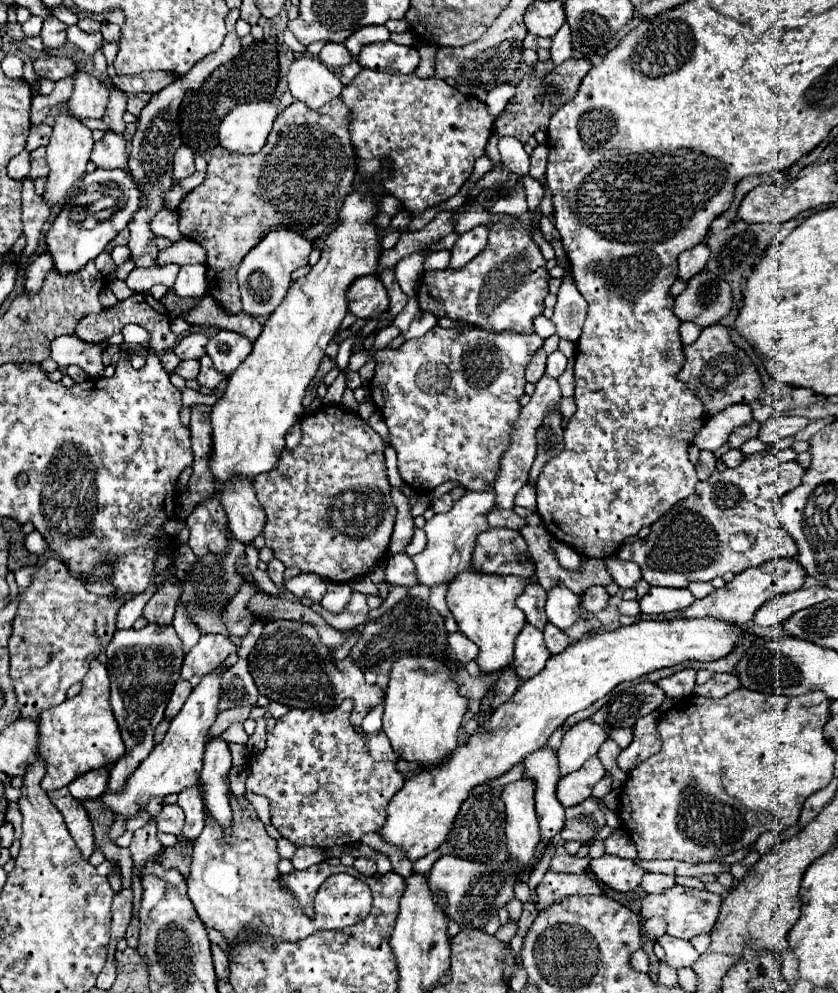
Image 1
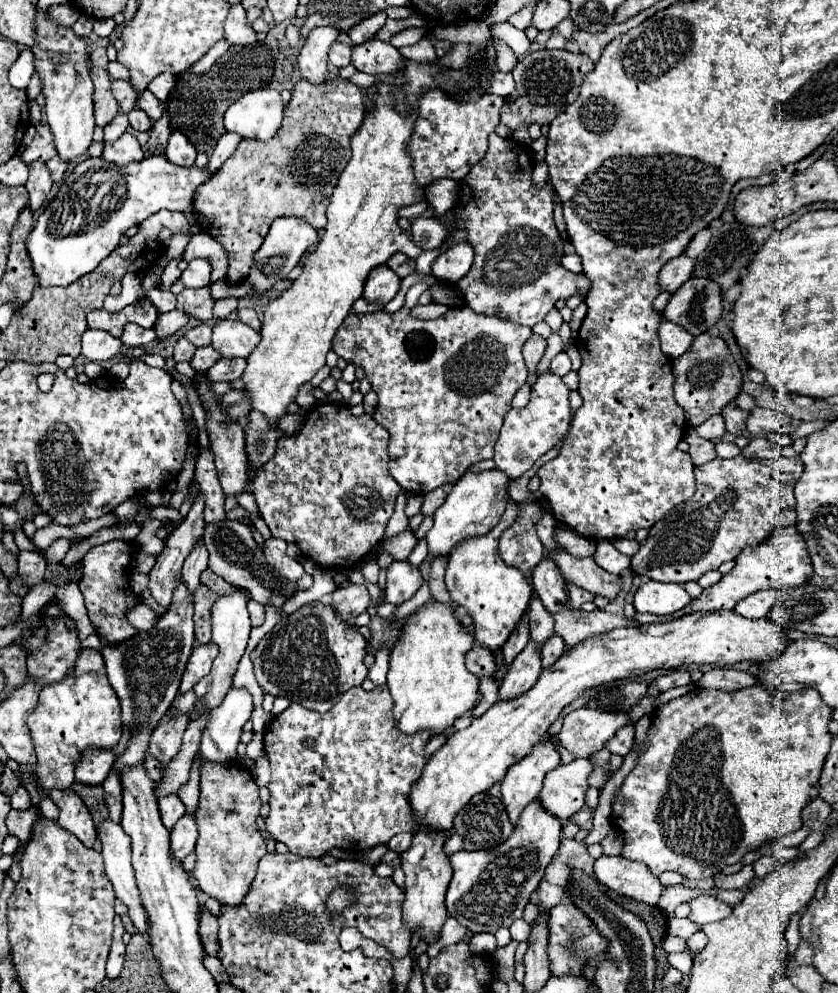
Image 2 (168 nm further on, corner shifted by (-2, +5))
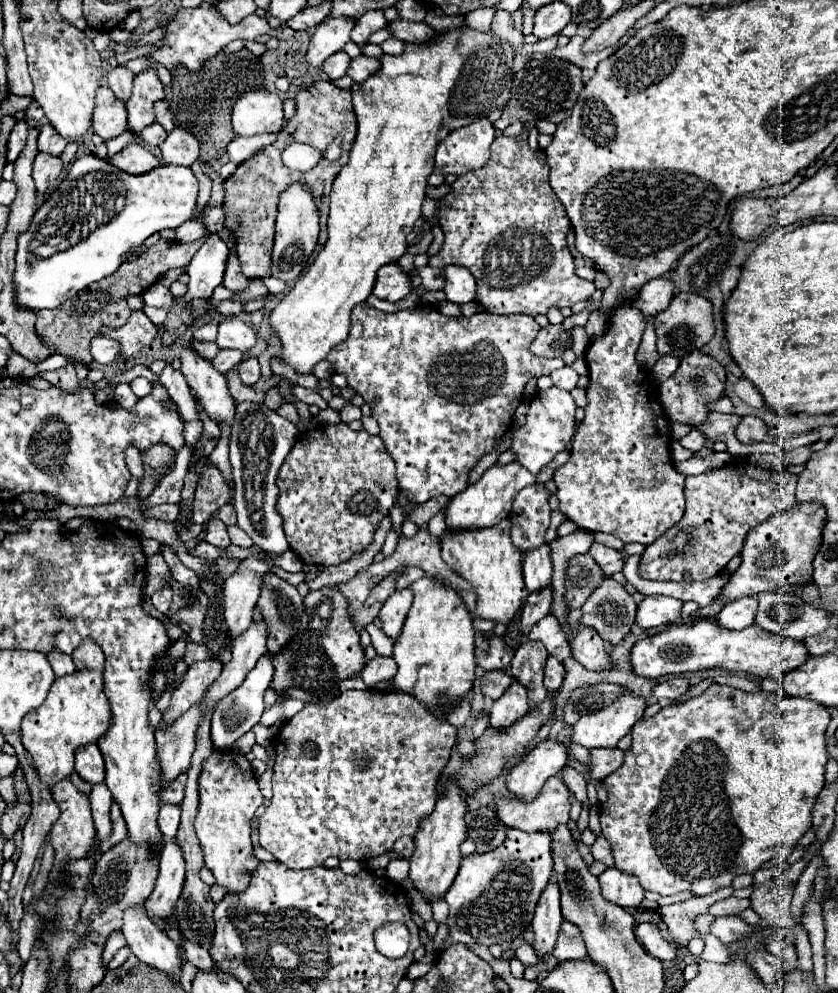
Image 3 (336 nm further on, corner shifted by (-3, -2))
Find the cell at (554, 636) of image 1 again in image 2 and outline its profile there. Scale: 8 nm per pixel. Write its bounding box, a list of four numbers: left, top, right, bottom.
[542,635,564,669]

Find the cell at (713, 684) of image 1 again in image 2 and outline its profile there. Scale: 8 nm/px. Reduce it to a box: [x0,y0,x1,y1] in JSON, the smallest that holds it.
[696,669,756,691]

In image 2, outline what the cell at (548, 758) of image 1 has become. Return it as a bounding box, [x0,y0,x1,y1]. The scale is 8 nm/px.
[446,803,562,933]

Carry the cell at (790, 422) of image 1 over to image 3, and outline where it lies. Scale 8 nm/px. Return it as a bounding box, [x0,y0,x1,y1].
[737,416,769,444]

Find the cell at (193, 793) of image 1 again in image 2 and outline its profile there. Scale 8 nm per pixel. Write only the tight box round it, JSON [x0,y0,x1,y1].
[170,815,198,863]

